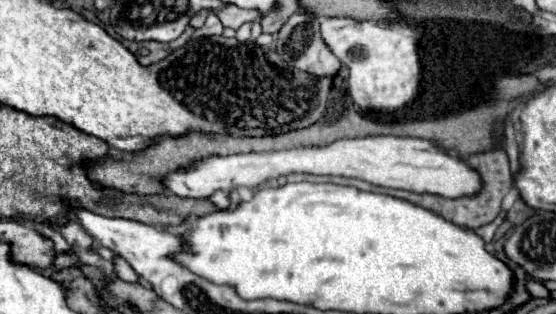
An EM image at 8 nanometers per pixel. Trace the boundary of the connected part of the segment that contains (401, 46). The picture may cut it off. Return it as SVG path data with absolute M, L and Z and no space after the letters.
M320 17L320 33L328 49L350 69L348 93L360 109L394 111L410 103L420 89L416 39L392 25L348 17Z

